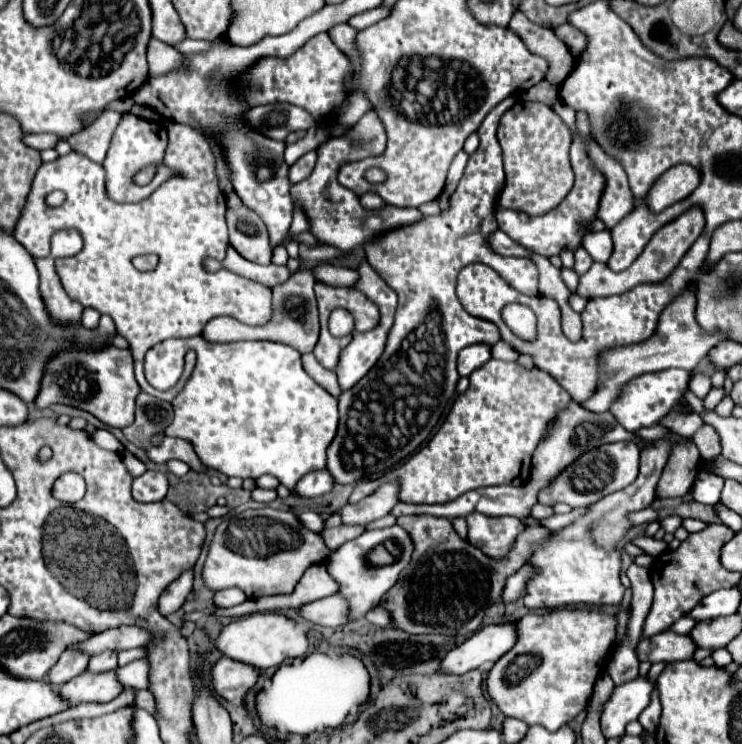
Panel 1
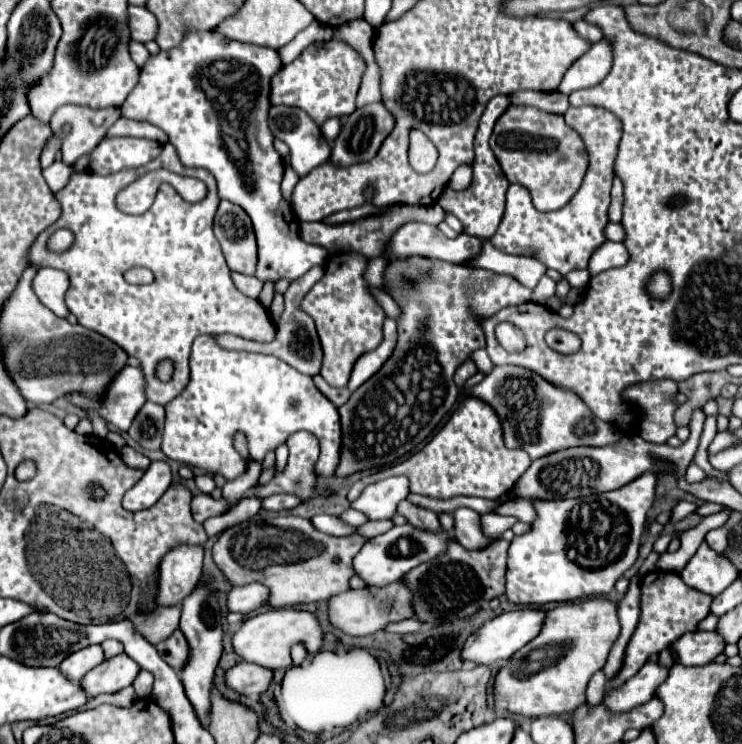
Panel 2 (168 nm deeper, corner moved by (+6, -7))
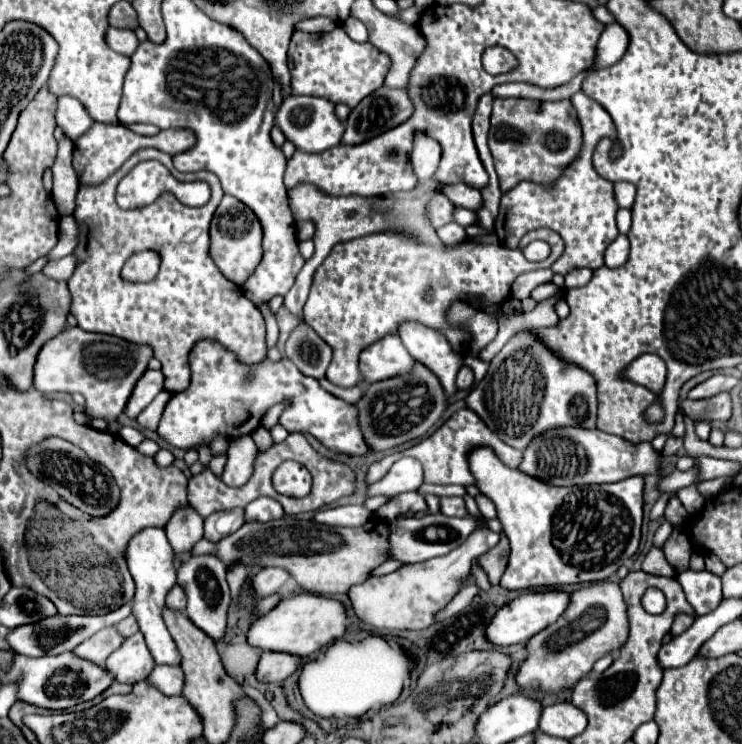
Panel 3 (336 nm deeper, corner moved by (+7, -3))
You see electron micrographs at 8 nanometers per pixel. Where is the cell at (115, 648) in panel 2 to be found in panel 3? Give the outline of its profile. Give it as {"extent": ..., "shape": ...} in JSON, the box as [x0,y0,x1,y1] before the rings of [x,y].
{"extent":[117,615,139,637],"shape":[[[129,615],[127,619],[123,619],[121,623],[117,623],[117,631],[123,635],[123,637],[131,637],[139,631],[139,625],[135,623],[135,615]]]}

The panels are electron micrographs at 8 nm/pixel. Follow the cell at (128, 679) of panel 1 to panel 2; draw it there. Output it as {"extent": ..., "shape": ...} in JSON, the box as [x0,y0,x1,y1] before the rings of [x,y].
{"extent":[132,669,154,697],"shape":[[[142,669],[140,675],[134,679],[132,687],[134,687],[134,691],[136,691],[138,697],[148,697],[152,693],[152,683],[154,683],[152,673],[148,673],[146,669]]]}

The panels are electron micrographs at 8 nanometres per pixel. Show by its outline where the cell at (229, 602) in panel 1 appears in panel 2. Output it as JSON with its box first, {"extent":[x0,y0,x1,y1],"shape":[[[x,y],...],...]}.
{"extent":[226,583,268,613],"shape":[[[250,583],[248,587],[232,587],[226,597],[226,607],[236,613],[252,613],[262,607],[268,597],[268,589],[260,583]]]}

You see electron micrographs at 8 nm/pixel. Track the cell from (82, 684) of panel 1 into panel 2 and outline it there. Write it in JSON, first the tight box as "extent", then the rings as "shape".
{"extent":[80,653,140,697],"shape":[[[122,653],[88,671],[88,675],[84,675],[80,681],[80,687],[88,697],[96,697],[100,693],[118,693],[124,687],[132,685],[138,671],[140,665]]]}

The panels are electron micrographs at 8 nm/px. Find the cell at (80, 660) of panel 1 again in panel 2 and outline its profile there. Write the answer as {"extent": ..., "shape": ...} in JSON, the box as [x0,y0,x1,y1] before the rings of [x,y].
{"extent":[60,645,104,681],"shape":[[[90,645],[86,649],[80,649],[76,653],[72,653],[70,657],[66,657],[62,663],[60,663],[60,673],[68,675],[68,679],[72,681],[80,681],[90,669],[94,669],[96,665],[100,665],[104,661],[104,653],[102,653],[102,647],[100,645]]]}

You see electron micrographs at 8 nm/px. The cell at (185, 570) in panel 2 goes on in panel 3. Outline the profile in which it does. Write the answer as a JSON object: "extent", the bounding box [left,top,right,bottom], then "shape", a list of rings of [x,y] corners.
{"extent":[165,505,203,563],"shape":[[[191,505],[179,507],[179,511],[175,511],[175,515],[169,519],[165,531],[175,551],[175,561],[179,563],[187,551],[191,551],[191,547],[203,537],[203,517],[199,517]]]}

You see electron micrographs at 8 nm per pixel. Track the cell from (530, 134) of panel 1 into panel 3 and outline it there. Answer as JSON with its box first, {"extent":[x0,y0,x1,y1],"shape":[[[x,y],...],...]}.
{"extent":[489,99,581,191],"shape":[[[493,99],[489,149],[499,175],[501,191],[513,189],[521,181],[551,183],[575,159],[581,147],[581,127],[571,99],[531,101],[531,99]]]}

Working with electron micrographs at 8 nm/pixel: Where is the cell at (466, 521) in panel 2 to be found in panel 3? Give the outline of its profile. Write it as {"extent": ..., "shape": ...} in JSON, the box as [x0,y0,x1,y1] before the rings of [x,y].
{"extent":[441,497,467,517],"shape":[[[441,497],[441,513],[447,517],[463,517],[467,515],[463,497]]]}

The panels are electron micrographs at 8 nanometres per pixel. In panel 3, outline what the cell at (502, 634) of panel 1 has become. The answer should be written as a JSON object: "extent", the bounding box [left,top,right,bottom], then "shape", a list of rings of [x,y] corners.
{"extent":[487,591,569,645],"shape":[[[547,591],[547,593],[521,593],[517,599],[513,599],[509,605],[497,611],[495,619],[487,627],[487,639],[495,645],[515,645],[515,643],[525,643],[545,627],[553,625],[559,615],[567,609],[569,605],[569,593],[565,591]]]}

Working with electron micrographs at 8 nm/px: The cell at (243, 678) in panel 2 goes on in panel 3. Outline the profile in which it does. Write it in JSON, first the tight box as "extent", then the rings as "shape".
{"extent":[257,651,301,683],"shape":[[[265,651],[257,667],[257,679],[265,683],[279,683],[301,667],[301,657],[279,651]]]}

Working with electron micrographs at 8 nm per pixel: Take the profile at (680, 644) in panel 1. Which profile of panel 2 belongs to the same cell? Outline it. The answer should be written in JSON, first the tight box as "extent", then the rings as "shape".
{"extent":[668,631,724,665],"shape":[[[694,631],[676,639],[668,649],[682,665],[706,665],[722,653],[724,641],[714,631]]]}

